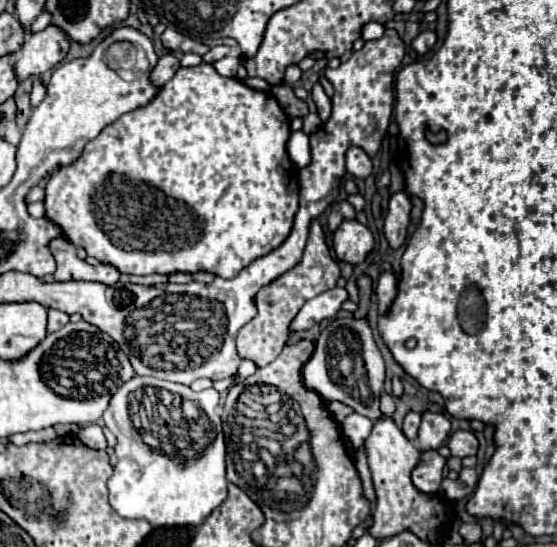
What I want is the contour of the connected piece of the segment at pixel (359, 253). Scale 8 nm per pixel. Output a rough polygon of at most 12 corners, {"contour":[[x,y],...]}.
{"contour":[[344,220],[333,234],[336,258],[360,264],[374,248],[372,232]]}

